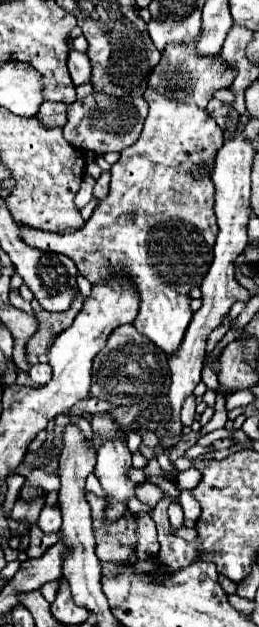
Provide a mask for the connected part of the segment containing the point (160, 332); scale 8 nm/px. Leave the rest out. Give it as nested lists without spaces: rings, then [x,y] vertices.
[[[194,41],[186,45],[166,45],[162,59],[152,69],[148,87],[144,91],[144,99],[148,101],[150,111],[144,121],[140,139],[132,147],[126,147],[120,161],[112,165],[110,193],[106,199],[102,199],[102,203],[98,203],[90,221],[76,233],[68,235],[40,231],[24,225],[20,227],[22,239],[28,245],[70,257],[90,283],[108,281],[112,273],[124,271],[136,283],[136,291],[140,293],[140,311],[134,327],[168,355],[178,349],[192,319],[188,291],[202,283],[214,253],[214,241],[218,235],[214,217],[214,183],[210,181],[210,175],[200,179],[190,177],[190,169],[194,165],[200,169],[210,169],[218,149],[224,145],[222,129],[208,115],[206,105],[218,89],[230,89],[230,81],[234,81],[234,69],[226,69],[226,65],[222,65],[222,57],[202,57],[194,49]]]

